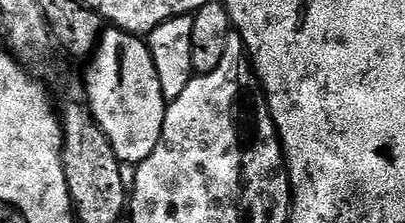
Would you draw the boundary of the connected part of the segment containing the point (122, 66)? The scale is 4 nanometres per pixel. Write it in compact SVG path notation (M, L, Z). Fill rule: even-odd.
M109 26L101 34L100 41L97 43L88 65L88 72L85 73L84 79L82 78L88 108L92 110L93 117L106 133L106 137L112 148L116 150L116 156L120 158L121 164L138 165L146 157L150 157L150 153L154 153L162 133L166 110L162 85L158 85L158 69L154 69L154 57L148 52L147 42L141 36L132 35L129 31L121 31L118 27Z

